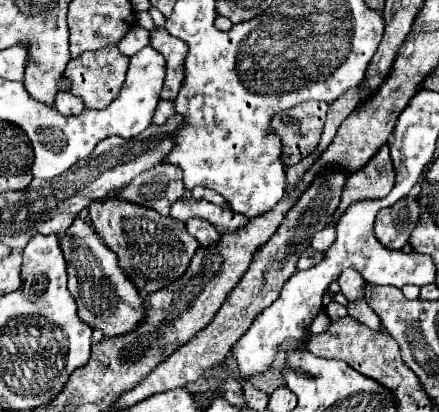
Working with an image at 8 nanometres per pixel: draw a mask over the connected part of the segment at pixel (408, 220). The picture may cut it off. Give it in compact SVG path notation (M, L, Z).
M401 199L389 209L381 209L375 219L375 237L383 247L403 249L419 219L417 199Z

